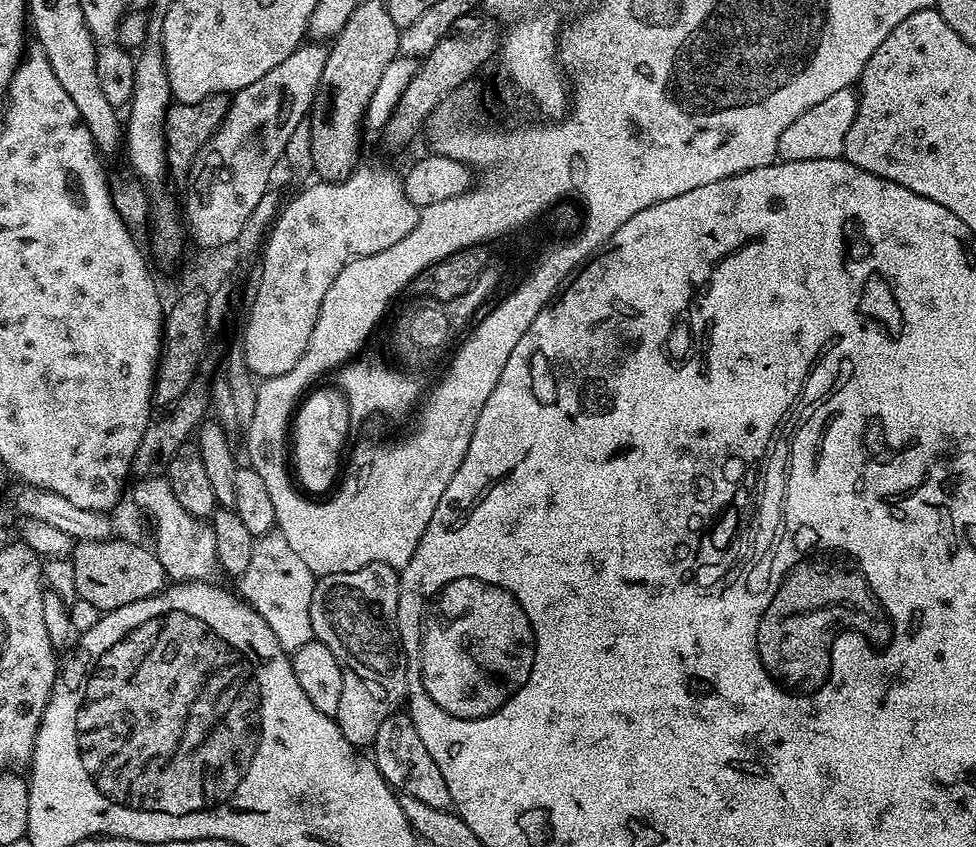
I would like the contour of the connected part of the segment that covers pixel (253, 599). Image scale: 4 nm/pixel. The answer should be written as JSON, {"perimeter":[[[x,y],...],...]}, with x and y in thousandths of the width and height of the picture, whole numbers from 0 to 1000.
{"perimeter":[[[280,626],[261,634],[256,668],[252,668],[249,680],[245,681],[244,699],[257,713],[258,719],[273,730],[277,744],[281,744],[281,753],[285,753],[291,769],[298,772],[322,753],[318,734],[318,706],[322,706],[325,684],[318,668],[305,659],[297,640],[293,640],[291,632]]]}

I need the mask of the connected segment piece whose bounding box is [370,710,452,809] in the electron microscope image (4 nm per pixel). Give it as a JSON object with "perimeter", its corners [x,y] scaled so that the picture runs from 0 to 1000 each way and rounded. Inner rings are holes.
{"perimeter":[[[407,838],[387,857],[385,875],[379,880],[380,896],[385,898],[385,908],[391,919],[402,927],[407,936],[428,942],[428,947],[436,947],[436,952],[446,954],[463,954],[461,933],[457,933],[457,919],[453,919],[453,909],[441,895],[441,885],[428,871],[428,862],[424,862],[424,852],[417,839]]]}

